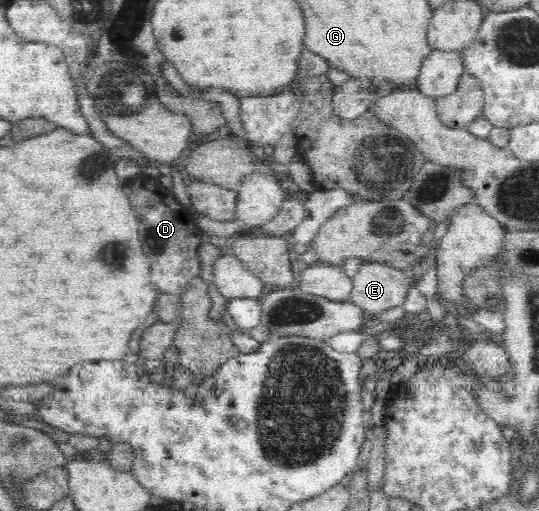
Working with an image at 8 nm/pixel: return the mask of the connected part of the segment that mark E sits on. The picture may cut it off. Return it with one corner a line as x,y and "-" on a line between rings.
384,262
362,263
352,278
353,288
349,300
366,311
369,317
392,307
402,306
412,286
406,271

